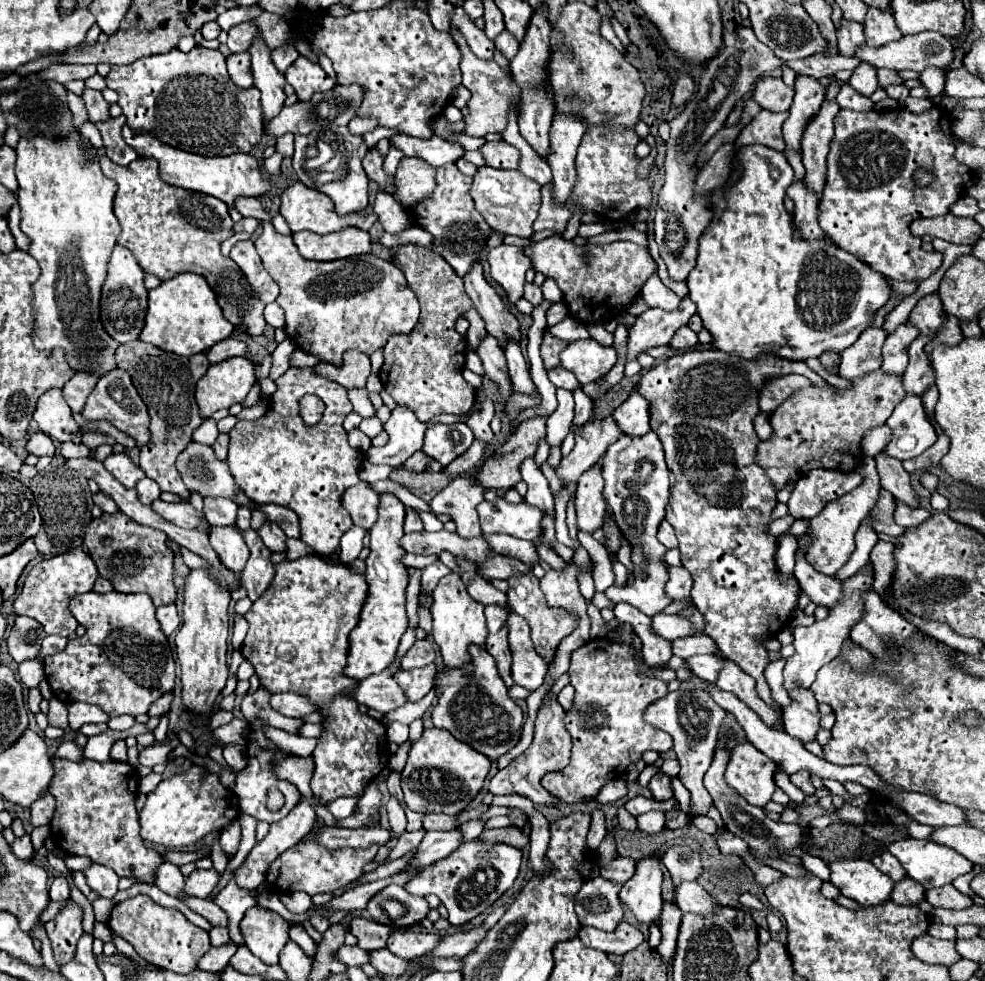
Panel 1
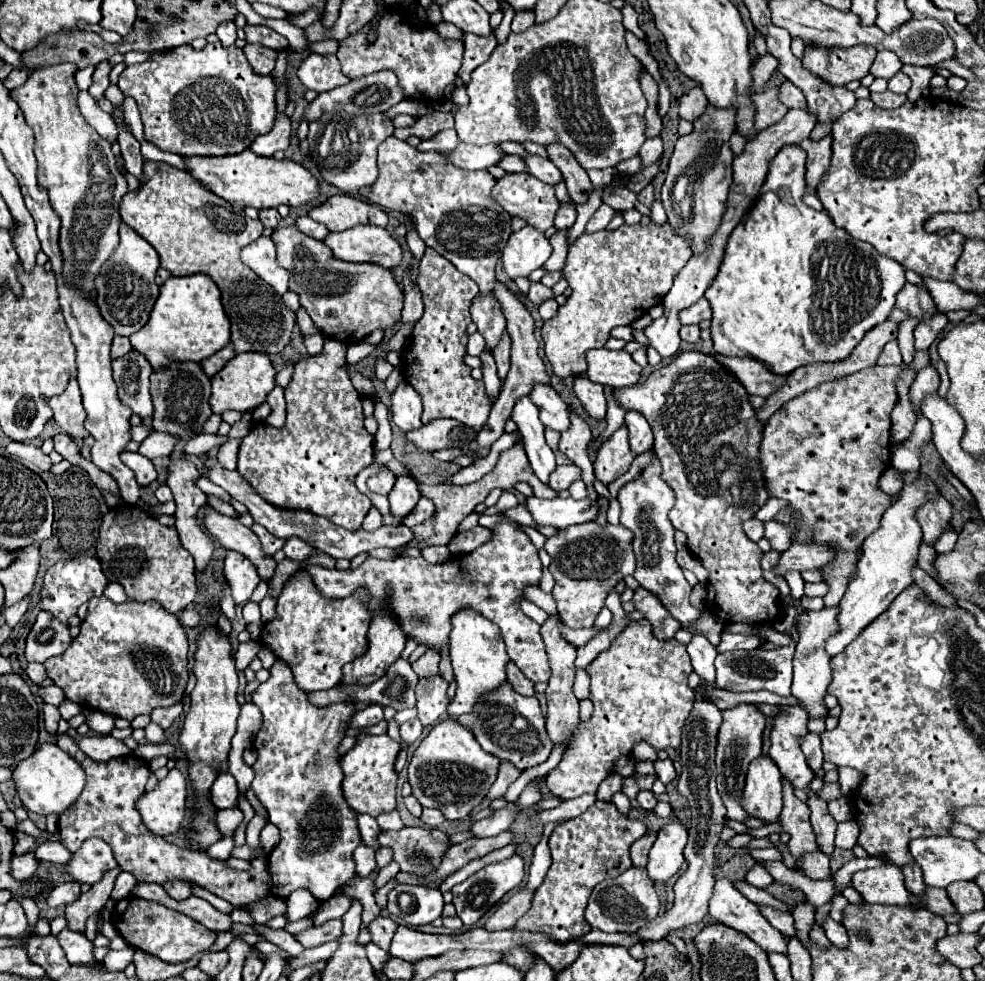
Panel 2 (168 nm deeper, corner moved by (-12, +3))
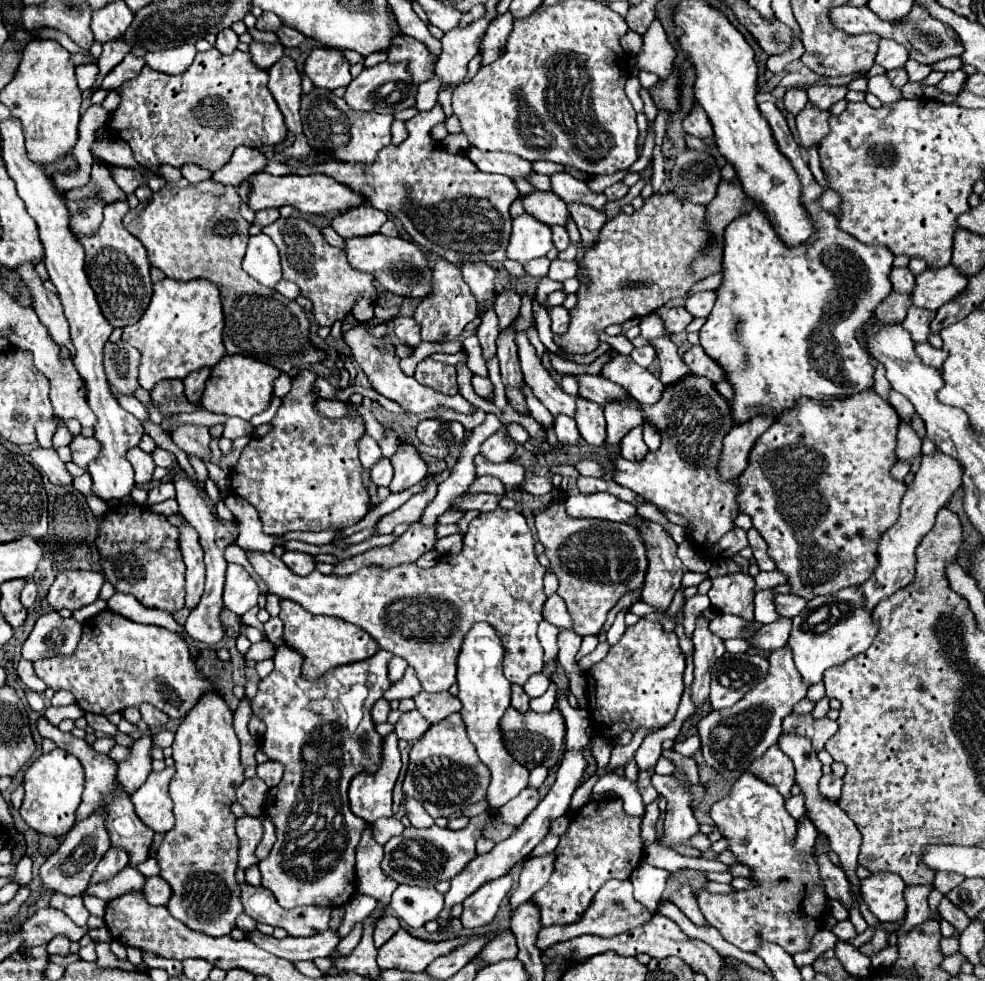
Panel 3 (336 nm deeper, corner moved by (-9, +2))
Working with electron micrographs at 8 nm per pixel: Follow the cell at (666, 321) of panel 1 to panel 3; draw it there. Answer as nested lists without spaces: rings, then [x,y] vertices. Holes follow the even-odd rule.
[[[700,291],[694,293],[686,299],[686,309],[694,315],[694,317],[708,317],[712,307],[716,303],[716,291]]]

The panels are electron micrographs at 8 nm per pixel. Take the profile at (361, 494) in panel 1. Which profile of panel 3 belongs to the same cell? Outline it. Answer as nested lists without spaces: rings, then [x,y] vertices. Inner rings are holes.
[[[382,457],[374,467],[372,467],[372,471],[370,471],[370,477],[372,477],[372,481],[378,485],[378,487],[388,487],[390,485],[390,481],[392,481],[392,463],[390,463],[390,459],[386,459],[386,457]]]

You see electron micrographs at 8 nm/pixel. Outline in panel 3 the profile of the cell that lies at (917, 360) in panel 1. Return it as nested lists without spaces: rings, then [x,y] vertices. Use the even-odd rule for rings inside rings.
[[[912,305],[902,323],[904,323],[904,329],[910,331],[912,339],[916,343],[920,343],[920,341],[926,341],[926,337],[930,333],[930,323],[932,323],[934,317],[936,317],[934,311],[930,311],[930,309],[914,309],[914,305]]]

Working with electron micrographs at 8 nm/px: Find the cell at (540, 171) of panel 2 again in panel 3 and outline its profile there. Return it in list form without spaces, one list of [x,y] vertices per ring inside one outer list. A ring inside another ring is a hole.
[[[556,173],[550,177],[552,179],[552,191],[562,197],[566,203],[584,203],[588,207],[594,209],[602,209],[606,207],[606,195],[604,193],[594,193],[592,189],[588,189],[588,185],[576,177],[572,177],[570,173]]]

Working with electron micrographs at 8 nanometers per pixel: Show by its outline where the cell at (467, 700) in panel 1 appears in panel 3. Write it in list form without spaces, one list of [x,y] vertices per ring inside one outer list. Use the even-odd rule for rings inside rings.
[[[508,709],[502,717],[502,733],[504,733],[504,743],[508,745],[506,749],[510,751],[510,755],[522,763],[528,769],[534,769],[538,765],[550,769],[558,763],[560,759],[560,749],[564,743],[564,733],[566,733],[566,725],[564,725],[564,717],[560,715],[558,709],[552,709],[548,713],[532,713],[528,711],[526,715],[520,715],[516,709]]]

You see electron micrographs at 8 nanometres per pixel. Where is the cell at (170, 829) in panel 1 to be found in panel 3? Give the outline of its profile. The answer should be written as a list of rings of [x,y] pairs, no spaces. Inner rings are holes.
[[[166,767],[164,771],[152,771],[148,781],[130,795],[134,803],[134,811],[144,825],[148,825],[156,833],[166,833],[174,825],[172,815],[172,799],[168,795],[168,783],[174,775],[174,767]]]

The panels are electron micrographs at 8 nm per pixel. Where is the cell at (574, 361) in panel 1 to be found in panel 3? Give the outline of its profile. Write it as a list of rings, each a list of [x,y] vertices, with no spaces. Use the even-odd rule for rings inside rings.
[[[616,355],[602,369],[602,375],[618,385],[622,385],[638,403],[654,405],[664,391],[664,385],[648,369],[640,367],[628,355]]]

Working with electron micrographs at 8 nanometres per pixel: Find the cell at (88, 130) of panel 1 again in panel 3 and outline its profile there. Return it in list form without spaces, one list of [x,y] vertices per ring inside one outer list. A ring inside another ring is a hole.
[[[110,203],[104,207],[104,221],[100,229],[92,235],[78,235],[86,257],[84,269],[88,281],[96,293],[100,309],[112,327],[126,327],[136,323],[146,311],[152,297],[150,263],[144,245],[132,237],[124,225],[122,217],[128,213],[128,203]]]

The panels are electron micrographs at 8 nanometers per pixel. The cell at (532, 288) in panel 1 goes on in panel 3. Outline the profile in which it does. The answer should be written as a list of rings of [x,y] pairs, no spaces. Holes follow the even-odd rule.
[[[552,307],[548,313],[550,313],[550,319],[552,319],[552,333],[554,333],[554,337],[564,335],[568,331],[570,313],[564,307]]]

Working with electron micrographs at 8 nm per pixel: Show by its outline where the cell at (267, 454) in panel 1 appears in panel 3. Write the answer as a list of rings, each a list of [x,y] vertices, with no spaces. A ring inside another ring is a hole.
[[[308,369],[300,371],[300,373],[294,377],[290,393],[282,399],[280,409],[276,411],[274,419],[270,421],[270,425],[272,425],[270,433],[264,435],[264,437],[260,437],[260,439],[252,439],[252,441],[242,449],[236,467],[230,471],[230,491],[232,491],[232,495],[242,497],[242,499],[246,499],[252,507],[256,507],[258,517],[260,517],[260,521],[262,521],[262,531],[264,531],[266,535],[282,537],[282,535],[286,535],[286,533],[290,533],[290,531],[324,531],[324,529],[330,529],[330,527],[332,527],[332,529],[338,529],[338,527],[344,529],[344,527],[350,527],[350,525],[354,525],[354,523],[358,523],[358,521],[368,513],[368,491],[366,491],[366,487],[364,487],[364,483],[362,483],[362,465],[360,465],[358,447],[356,447],[356,441],[364,435],[362,421],[360,421],[360,417],[358,417],[356,413],[354,413],[354,415],[348,415],[348,417],[342,417],[342,419],[326,419],[326,417],[320,417],[320,415],[316,413],[316,407],[314,407],[314,403],[316,403],[316,399],[318,399],[318,397],[312,393],[314,381],[316,381],[316,373],[312,373],[312,371],[308,371]]]

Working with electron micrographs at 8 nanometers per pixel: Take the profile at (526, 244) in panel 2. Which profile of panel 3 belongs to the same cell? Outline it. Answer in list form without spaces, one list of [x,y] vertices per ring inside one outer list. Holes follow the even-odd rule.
[[[522,213],[514,219],[510,245],[508,245],[508,257],[526,263],[536,257],[544,257],[552,249],[552,235],[550,227],[536,221],[532,215]]]

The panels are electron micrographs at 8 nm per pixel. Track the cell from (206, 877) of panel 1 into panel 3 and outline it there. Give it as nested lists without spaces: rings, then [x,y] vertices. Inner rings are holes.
[[[146,877],[144,897],[150,905],[166,905],[170,901],[170,885],[162,881],[162,877]]]

